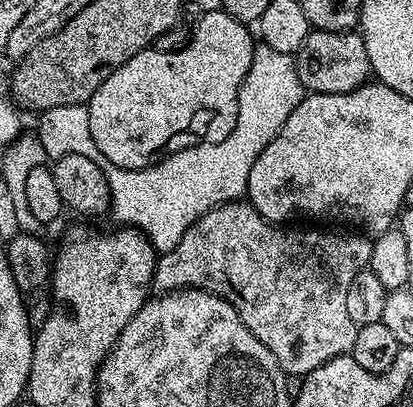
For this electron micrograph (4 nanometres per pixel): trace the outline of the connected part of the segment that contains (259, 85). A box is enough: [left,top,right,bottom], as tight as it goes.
[100,43,306,254]

